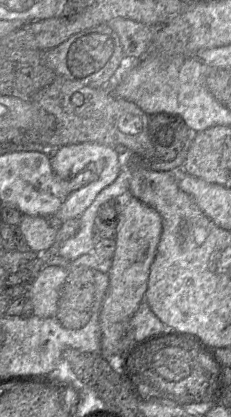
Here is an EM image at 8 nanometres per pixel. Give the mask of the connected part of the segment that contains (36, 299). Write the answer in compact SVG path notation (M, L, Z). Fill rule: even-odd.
M47 266L38 272L25 295L33 305L34 316L55 317L60 292L68 271L69 269L59 266Z

